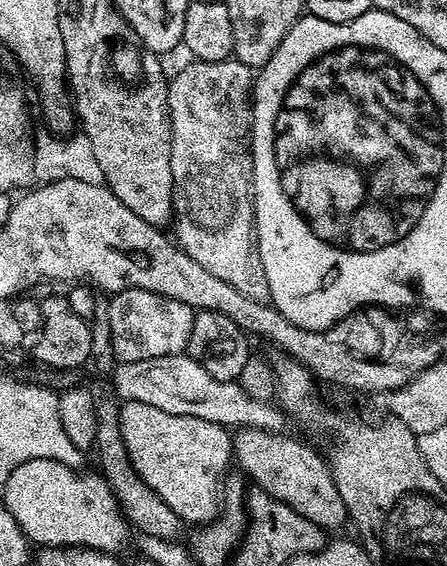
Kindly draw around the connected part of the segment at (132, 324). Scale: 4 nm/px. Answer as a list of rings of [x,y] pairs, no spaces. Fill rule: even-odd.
[[[123,290],[121,294],[111,295],[110,299],[110,336],[113,352],[120,362],[154,360],[154,356],[187,351],[194,317],[192,307],[149,290]]]

